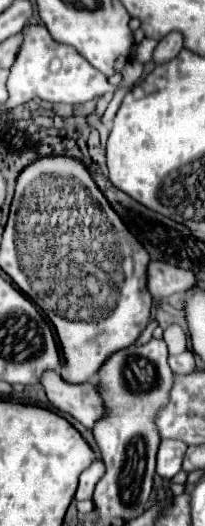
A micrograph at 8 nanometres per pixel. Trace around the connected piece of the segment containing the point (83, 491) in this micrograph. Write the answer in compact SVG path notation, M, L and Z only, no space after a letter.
M97 458L87 470L81 472L79 476L79 490L77 490L77 500L87 500L93 496L93 488L97 480L103 476L103 462Z

